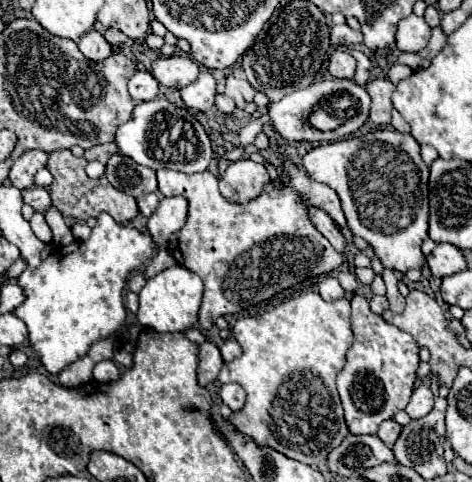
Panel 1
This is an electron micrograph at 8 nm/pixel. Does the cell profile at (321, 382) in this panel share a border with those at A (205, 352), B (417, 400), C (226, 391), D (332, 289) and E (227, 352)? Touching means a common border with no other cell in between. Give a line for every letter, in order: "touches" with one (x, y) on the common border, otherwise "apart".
A: touches (219, 371)
B: apart
C: touches (244, 391)
D: touches (326, 300)
E: touches (240, 347)

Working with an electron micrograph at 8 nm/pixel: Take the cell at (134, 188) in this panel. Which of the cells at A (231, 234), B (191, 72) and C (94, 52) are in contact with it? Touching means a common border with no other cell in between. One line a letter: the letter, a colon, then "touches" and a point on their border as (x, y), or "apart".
A: touches (157, 182)
B: apart
C: apart

